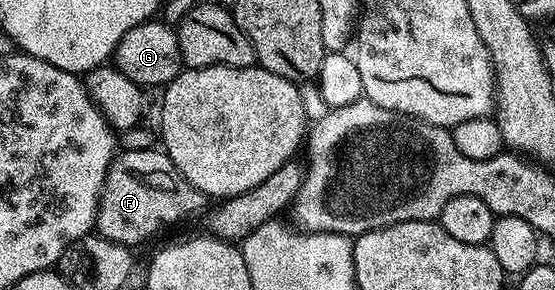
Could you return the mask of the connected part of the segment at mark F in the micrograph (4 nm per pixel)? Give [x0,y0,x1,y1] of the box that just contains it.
[95,149,207,249]

